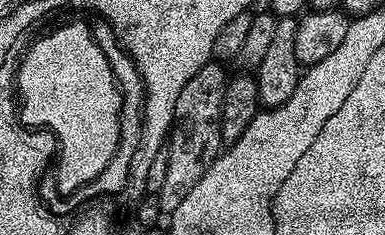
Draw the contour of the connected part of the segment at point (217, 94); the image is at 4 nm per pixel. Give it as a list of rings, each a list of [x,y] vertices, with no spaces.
[[[213,59],[182,87],[182,95],[178,95],[178,107],[174,107],[174,121],[172,131],[166,142],[168,162],[166,163],[166,180],[162,183],[162,191],[158,194],[158,201],[170,215],[190,195],[190,187],[206,175],[206,171],[216,161],[222,152],[222,138],[220,135],[220,120],[222,119],[222,99],[226,99],[226,87],[230,80],[221,62]]]

